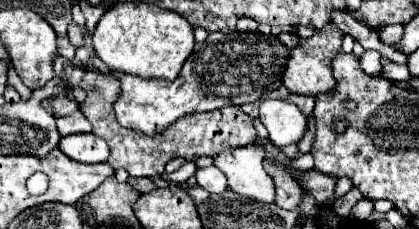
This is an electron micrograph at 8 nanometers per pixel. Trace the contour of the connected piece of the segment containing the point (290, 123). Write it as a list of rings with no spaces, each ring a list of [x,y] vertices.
[[[264,100],[260,104],[260,120],[270,132],[270,142],[276,146],[296,144],[306,132],[304,114],[286,100]]]

